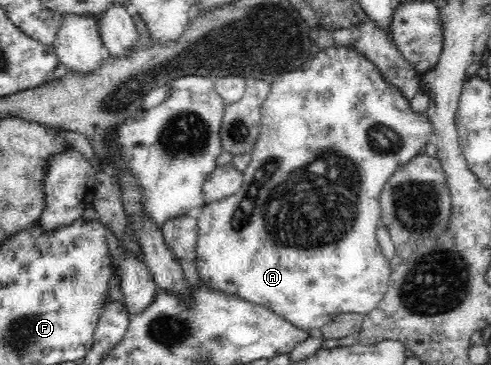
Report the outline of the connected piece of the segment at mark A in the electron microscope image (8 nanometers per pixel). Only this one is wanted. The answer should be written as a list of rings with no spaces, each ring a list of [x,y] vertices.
[[[331,46],[315,56],[309,56],[302,62],[302,65],[297,70],[285,71],[283,74],[277,75],[273,82],[270,84],[269,94],[262,102],[261,106],[262,123],[260,125],[260,133],[257,140],[251,150],[252,157],[250,163],[246,166],[243,173],[244,181],[241,188],[227,198],[204,205],[203,212],[197,219],[198,240],[196,248],[196,268],[198,270],[199,281],[206,288],[214,289],[214,292],[229,294],[230,296],[240,298],[242,301],[249,301],[253,304],[264,306],[266,309],[272,310],[274,313],[281,315],[287,322],[293,326],[300,327],[303,330],[317,333],[322,326],[325,326],[328,322],[331,322],[338,314],[355,313],[355,314],[367,314],[369,311],[375,310],[380,300],[383,300],[385,292],[389,290],[389,278],[392,277],[391,264],[389,259],[384,256],[384,252],[381,249],[380,242],[377,241],[377,226],[381,221],[381,205],[380,205],[380,192],[383,190],[385,183],[389,180],[389,177],[395,172],[398,166],[404,165],[409,162],[414,156],[417,156],[423,151],[424,147],[428,143],[427,140],[433,140],[433,124],[427,120],[425,114],[417,114],[411,110],[409,106],[409,99],[403,97],[403,93],[393,86],[393,84],[387,83],[387,80],[383,78],[383,74],[379,72],[379,68],[375,63],[369,61],[367,56],[360,54],[353,46]]]

